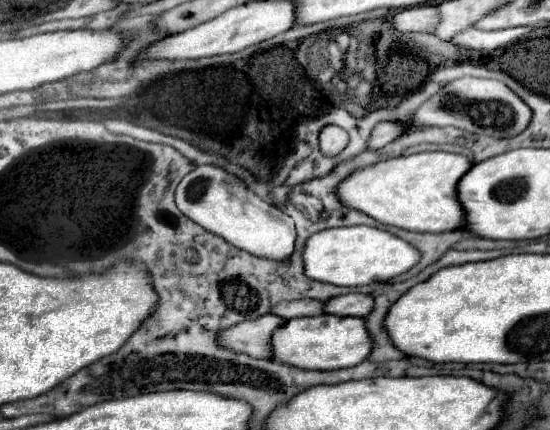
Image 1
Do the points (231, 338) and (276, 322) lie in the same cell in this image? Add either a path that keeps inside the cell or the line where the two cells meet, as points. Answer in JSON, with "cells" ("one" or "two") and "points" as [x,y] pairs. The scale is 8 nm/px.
{"cells":"one","points":[[253,332]]}

